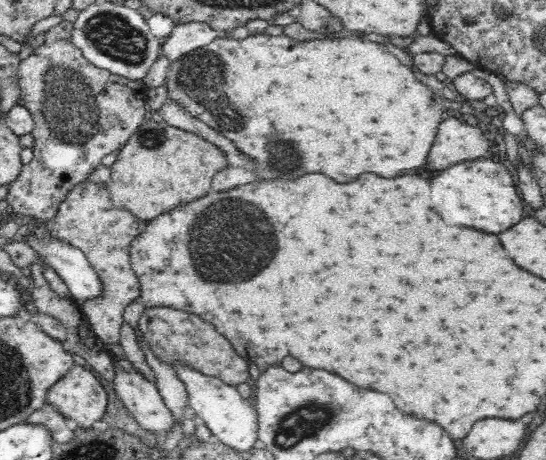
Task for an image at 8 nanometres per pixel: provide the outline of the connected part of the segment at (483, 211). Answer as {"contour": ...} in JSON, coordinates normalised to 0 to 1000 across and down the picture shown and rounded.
{"contour":[[[875,341],[832,357],[788,391],[795,457],[817,487],[850,487],[886,504],[923,504],[960,470],[958,428],[932,354]]]}

